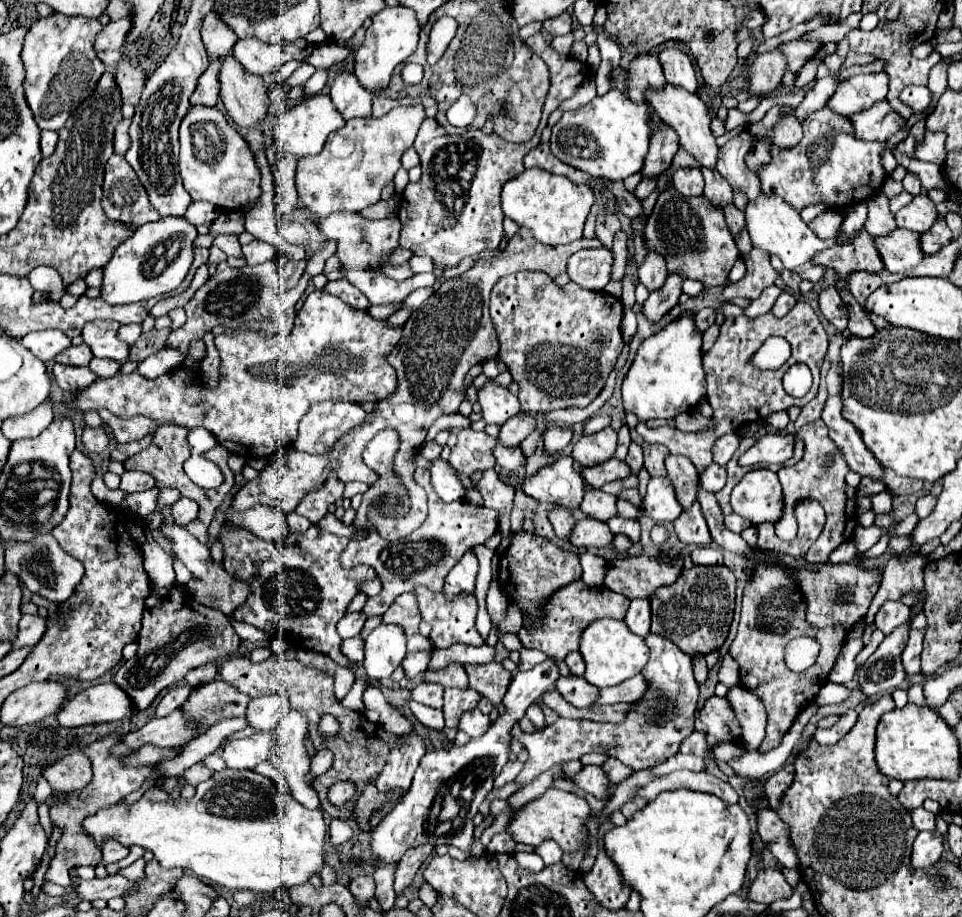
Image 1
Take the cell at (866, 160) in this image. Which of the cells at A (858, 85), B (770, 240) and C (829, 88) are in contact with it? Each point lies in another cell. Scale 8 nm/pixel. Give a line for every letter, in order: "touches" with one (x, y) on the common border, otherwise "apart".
A: touches (837, 111)
B: touches (784, 201)
C: touches (813, 111)

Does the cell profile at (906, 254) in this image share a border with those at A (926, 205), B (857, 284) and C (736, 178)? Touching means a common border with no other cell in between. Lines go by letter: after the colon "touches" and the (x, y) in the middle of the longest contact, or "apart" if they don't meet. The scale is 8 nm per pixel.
A: touches (910, 230)
B: touches (892, 272)
C: apart

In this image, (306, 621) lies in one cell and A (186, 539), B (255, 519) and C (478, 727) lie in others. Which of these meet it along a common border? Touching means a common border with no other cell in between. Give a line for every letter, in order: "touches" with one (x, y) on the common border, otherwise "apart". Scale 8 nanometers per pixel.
A: touches (241, 580)
B: touches (259, 536)
C: apart

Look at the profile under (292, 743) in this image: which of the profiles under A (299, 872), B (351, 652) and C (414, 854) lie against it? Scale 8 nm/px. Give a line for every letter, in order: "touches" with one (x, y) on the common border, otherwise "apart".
A: touches (302, 804)
B: apart
C: apart

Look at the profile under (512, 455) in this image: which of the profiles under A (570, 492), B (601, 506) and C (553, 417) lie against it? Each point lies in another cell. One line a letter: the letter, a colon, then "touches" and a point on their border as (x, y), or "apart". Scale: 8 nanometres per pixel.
A: touches (511, 474)
B: apart
C: apart

